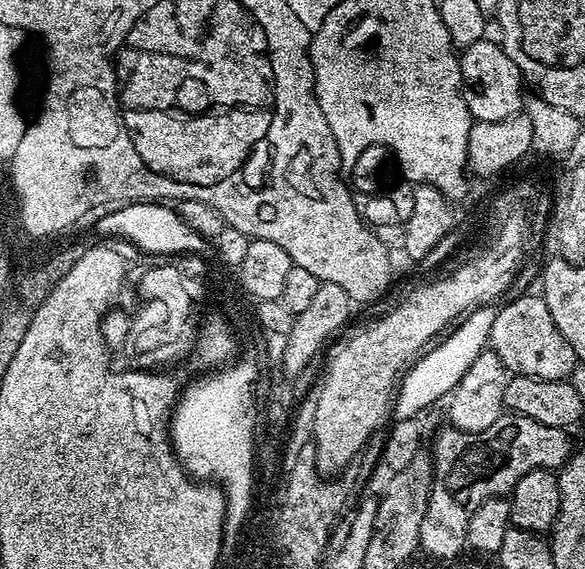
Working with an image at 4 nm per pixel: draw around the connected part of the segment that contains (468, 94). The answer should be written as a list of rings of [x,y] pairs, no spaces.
[[[485,38],[474,42],[459,53],[460,78],[464,87],[464,101],[473,121],[498,122],[515,117],[521,111],[520,83],[522,77],[518,66],[506,55],[495,39]]]

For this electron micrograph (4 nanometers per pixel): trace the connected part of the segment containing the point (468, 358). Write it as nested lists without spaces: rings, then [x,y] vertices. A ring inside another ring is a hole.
[[[493,305],[478,308],[469,313],[452,331],[447,333],[436,345],[425,351],[405,372],[393,401],[393,417],[396,420],[415,419],[430,404],[447,397],[462,375],[469,370],[478,354],[487,349],[490,330],[493,328],[497,309]],[[450,334],[450,335],[449,335]]]

